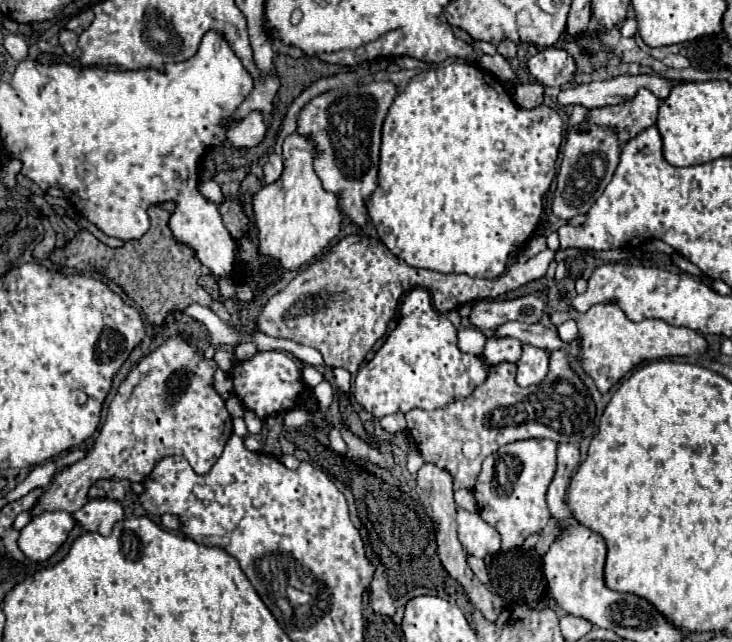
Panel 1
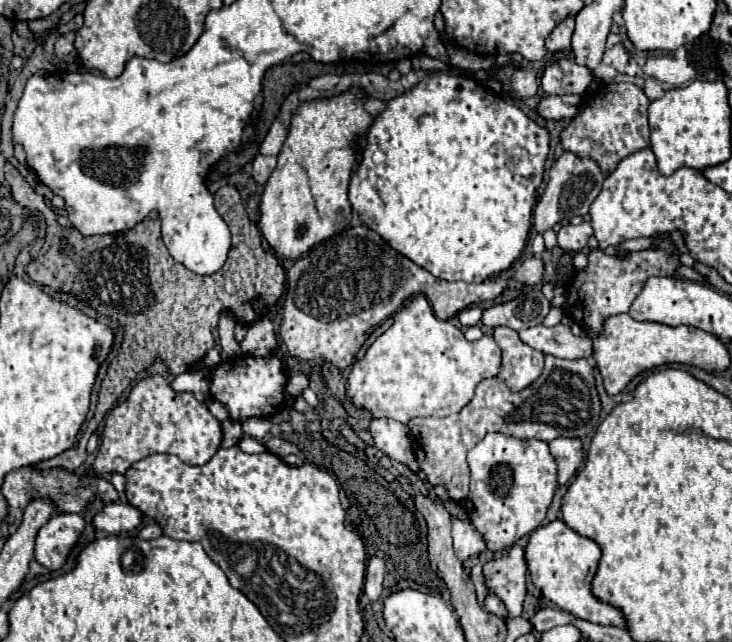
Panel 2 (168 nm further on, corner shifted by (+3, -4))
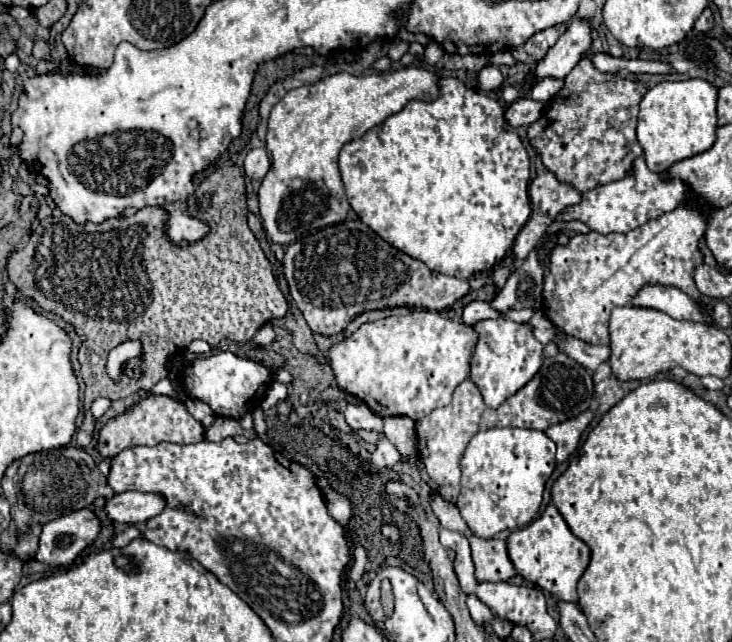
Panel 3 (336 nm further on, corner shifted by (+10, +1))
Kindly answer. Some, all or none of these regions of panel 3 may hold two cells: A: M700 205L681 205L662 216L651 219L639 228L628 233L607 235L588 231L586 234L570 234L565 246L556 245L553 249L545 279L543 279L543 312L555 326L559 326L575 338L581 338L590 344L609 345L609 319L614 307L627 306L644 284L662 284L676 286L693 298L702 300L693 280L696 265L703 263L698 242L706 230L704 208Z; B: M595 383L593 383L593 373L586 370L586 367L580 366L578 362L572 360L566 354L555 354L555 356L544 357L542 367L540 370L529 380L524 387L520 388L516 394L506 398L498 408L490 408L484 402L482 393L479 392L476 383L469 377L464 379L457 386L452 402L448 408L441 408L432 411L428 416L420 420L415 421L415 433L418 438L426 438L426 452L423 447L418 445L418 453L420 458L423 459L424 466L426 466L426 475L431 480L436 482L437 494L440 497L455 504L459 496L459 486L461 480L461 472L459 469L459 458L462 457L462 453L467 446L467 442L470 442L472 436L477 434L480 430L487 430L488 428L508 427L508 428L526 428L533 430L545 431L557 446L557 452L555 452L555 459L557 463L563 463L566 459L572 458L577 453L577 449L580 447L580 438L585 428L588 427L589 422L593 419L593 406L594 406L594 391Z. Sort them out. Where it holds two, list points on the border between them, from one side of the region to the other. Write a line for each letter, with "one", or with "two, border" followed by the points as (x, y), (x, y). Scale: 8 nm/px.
A: one
B: two, border (591, 409), (588, 408), (575, 417), (551, 425), (545, 431)

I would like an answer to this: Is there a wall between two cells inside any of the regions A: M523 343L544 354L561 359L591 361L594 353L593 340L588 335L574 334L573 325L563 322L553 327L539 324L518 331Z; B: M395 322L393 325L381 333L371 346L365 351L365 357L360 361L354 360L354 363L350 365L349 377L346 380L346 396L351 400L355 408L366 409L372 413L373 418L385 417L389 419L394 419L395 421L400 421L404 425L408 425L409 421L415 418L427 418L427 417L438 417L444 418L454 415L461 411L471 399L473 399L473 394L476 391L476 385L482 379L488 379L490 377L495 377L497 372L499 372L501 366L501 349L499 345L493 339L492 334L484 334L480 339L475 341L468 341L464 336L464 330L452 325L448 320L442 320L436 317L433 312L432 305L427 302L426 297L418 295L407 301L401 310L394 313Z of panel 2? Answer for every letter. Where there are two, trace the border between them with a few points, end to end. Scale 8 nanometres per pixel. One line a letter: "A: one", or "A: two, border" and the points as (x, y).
A: one
B: one

